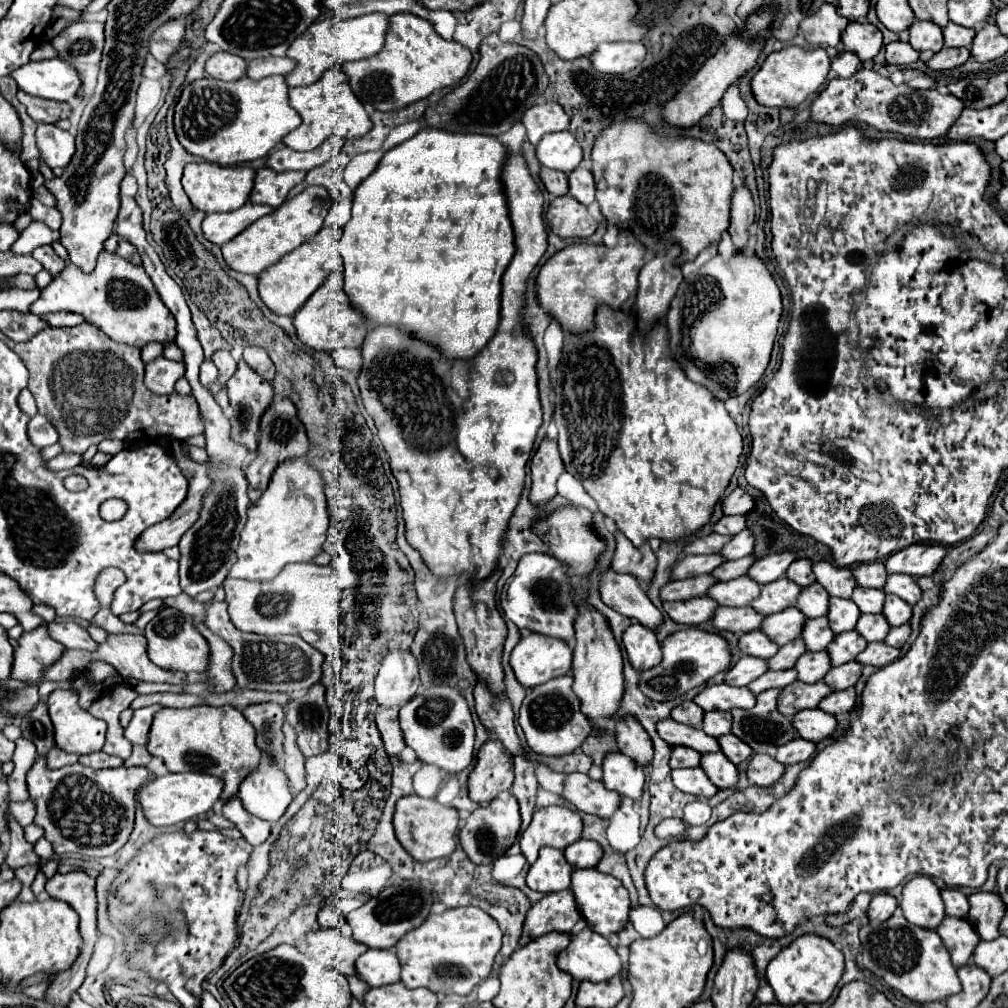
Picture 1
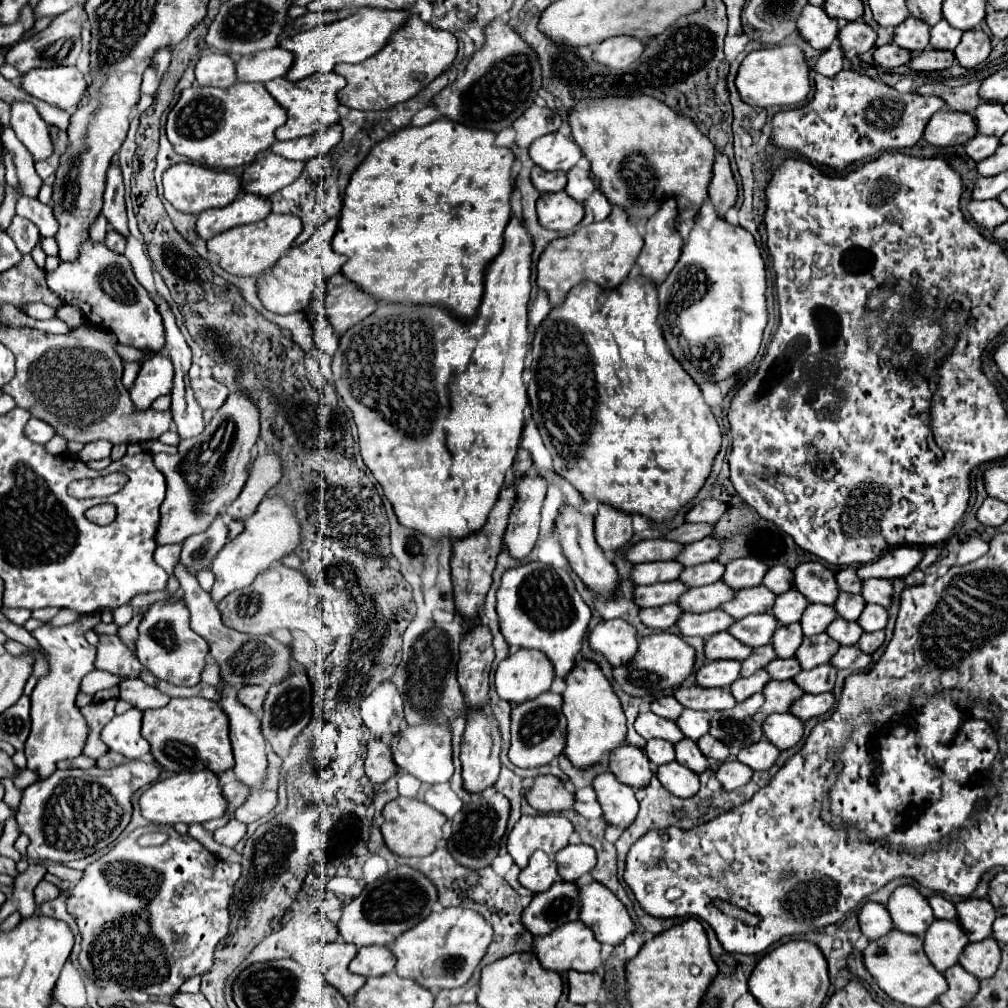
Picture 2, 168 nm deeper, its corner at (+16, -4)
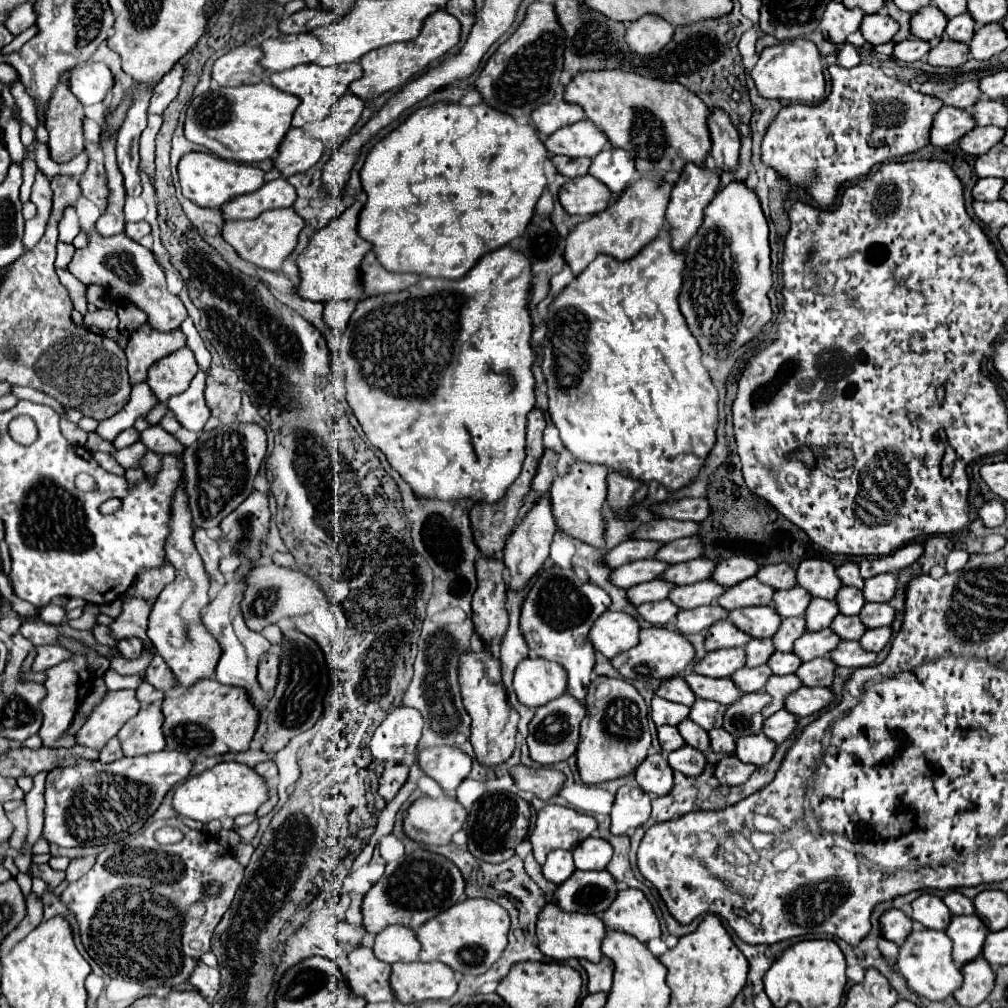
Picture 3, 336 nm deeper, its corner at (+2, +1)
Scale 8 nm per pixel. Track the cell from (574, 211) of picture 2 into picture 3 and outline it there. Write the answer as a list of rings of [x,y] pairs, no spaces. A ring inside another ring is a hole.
[[[586,174],[582,178],[574,178],[560,188],[560,204],[568,214],[590,216],[602,212],[610,204],[612,192],[596,182],[594,176]]]

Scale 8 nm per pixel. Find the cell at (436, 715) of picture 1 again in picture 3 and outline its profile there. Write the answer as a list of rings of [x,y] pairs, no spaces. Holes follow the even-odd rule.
[[[426,748],[420,752],[420,768],[434,778],[442,790],[450,792],[470,774],[470,756],[460,748]]]

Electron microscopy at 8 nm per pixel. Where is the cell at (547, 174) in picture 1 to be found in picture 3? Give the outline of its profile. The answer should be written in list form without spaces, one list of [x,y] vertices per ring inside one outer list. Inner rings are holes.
[[[554,156],[552,158],[556,170],[560,174],[564,174],[566,178],[578,178],[578,176],[586,176],[588,168],[590,168],[590,160],[588,158],[566,158],[566,156]]]

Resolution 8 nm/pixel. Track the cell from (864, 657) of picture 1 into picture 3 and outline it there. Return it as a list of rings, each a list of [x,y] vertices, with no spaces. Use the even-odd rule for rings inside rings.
[[[840,640],[834,652],[830,652],[830,660],[834,660],[836,666],[850,666],[850,668],[860,668],[860,666],[870,666],[876,660],[874,652],[862,650],[858,642],[852,640]]]

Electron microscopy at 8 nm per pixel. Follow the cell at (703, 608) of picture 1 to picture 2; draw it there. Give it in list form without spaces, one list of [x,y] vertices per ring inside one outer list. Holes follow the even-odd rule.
[[[668,603],[664,607],[652,607],[652,609],[642,609],[640,611],[640,619],[646,627],[650,629],[658,629],[658,631],[666,631],[668,627],[672,627],[682,615],[682,609],[676,603]]]

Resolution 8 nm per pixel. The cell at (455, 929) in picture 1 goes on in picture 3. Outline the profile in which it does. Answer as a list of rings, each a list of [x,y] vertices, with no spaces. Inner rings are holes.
[[[466,898],[452,908],[436,914],[430,922],[424,922],[416,936],[422,944],[420,960],[422,962],[444,962],[456,972],[462,974],[484,974],[502,954],[508,944],[510,916],[508,912],[490,898]]]

